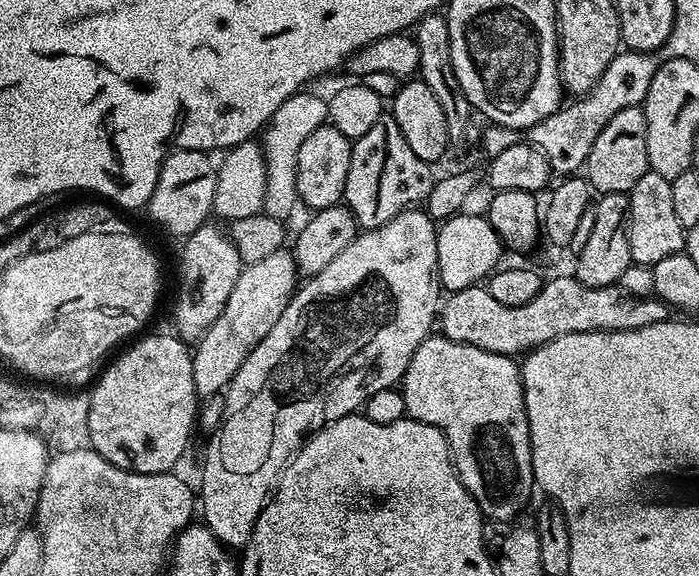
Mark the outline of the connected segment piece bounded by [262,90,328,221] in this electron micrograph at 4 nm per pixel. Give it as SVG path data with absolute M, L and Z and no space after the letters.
M309 90L294 93L276 110L262 129L262 151L264 154L264 173L266 174L266 194L263 211L275 220L287 221L288 215L298 208L300 195L296 190L296 159L298 150L302 150L302 142L328 123L328 101L322 95L315 96Z

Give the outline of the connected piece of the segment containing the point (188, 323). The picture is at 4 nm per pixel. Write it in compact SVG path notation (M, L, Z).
M205 222L200 229L187 237L183 244L184 249L180 252L180 285L176 288L176 301L172 304L172 320L176 323L175 331L185 341L196 342L226 306L227 298L241 272L242 261L231 235L225 229L223 232L222 229L215 228L212 222Z

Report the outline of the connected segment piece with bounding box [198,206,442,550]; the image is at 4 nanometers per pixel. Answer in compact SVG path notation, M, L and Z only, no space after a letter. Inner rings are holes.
M413 206L406 212L398 213L390 222L386 222L377 228L369 228L361 231L316 276L307 277L296 288L292 299L282 311L282 316L278 322L271 327L262 341L252 350L245 361L238 367L237 372L227 384L224 397L224 416L221 418L218 427L215 429L216 448L212 448L204 456L204 481L198 484L198 508L204 511L203 523L217 536L220 543L229 550L242 550L248 544L250 534L262 514L264 505L273 491L274 485L279 481L281 472L288 467L289 460L300 451L301 444L314 432L320 431L327 424L333 424L338 418L353 415L357 410L363 409L368 399L380 390L399 385L404 378L404 371L410 366L410 358L414 358L414 350L422 346L422 342L427 340L433 331L438 320L438 309L442 304L442 287L439 276L438 246L436 245L436 235L438 224L432 221L424 212L419 212L419 207Z

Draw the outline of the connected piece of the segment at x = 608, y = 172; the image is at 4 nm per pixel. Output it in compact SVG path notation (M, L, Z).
M643 107L620 110L606 126L602 126L602 132L590 147L586 163L586 179L600 194L629 193L638 182L638 178L642 178L642 174L646 174L649 170L646 158L646 118Z

